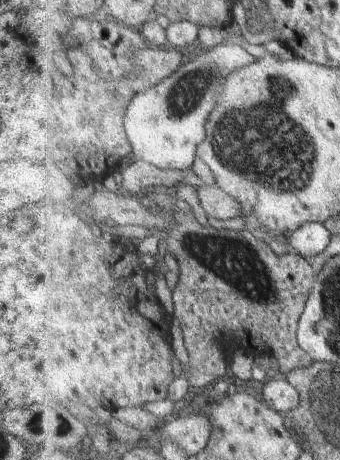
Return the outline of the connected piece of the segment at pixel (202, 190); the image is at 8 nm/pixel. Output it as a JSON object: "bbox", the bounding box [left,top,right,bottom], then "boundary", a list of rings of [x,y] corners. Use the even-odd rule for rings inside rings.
{"bbox":[196,185,243,220],"boundary":[[[202,185],[196,187],[196,195],[206,217],[233,220],[243,217],[240,202],[221,187]]]}

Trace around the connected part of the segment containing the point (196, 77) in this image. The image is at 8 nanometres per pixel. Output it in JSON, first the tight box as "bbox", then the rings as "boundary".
{"bbox":[126,43,260,170],"boundary":[[[219,43],[192,61],[185,59],[177,71],[158,85],[137,93],[126,112],[126,131],[133,153],[155,167],[185,170],[193,166],[198,146],[206,139],[207,125],[216,112],[216,99],[226,89],[224,83],[235,71],[249,67],[260,54],[239,44]]]}

